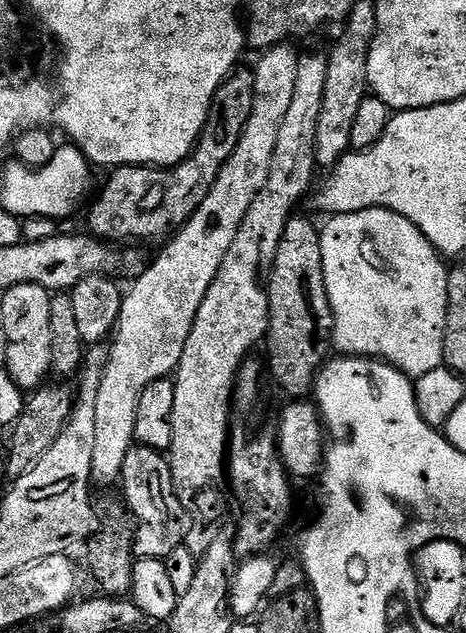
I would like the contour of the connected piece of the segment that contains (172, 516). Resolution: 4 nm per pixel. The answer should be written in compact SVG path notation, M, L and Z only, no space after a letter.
M141 445L131 447L128 457L124 457L124 469L122 470L122 478L120 480L121 487L123 493L126 494L126 499L124 498L125 506L128 508L133 522L136 524L134 532L135 560L166 560L168 553L172 553L172 549L185 544L186 535L190 531L190 524L192 522L191 512L184 509L180 497L176 493L176 485L172 481L172 469L170 468L169 458L163 452L151 447L143 447Z

